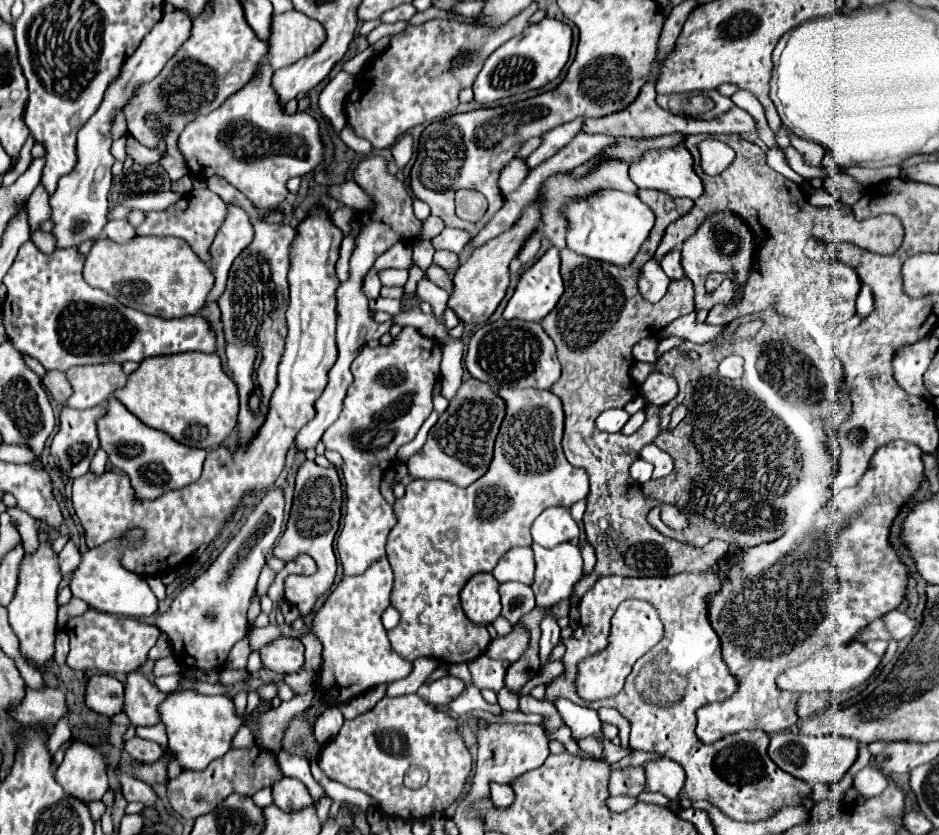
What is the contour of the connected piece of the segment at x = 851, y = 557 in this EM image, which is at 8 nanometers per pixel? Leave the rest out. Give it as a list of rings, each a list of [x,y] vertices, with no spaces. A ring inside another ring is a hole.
[[[895,440],[895,442],[889,442],[889,444],[881,446],[881,448],[873,454],[871,464],[869,464],[869,470],[863,474],[863,478],[861,478],[853,488],[843,490],[843,492],[839,494],[841,500],[837,500],[837,502],[829,508],[827,514],[833,514],[833,522],[829,524],[829,530],[825,528],[825,524],[819,524],[819,538],[813,538],[813,530],[809,530],[809,532],[807,532],[805,536],[801,536],[801,538],[787,538],[787,536],[781,536],[779,540],[775,540],[773,556],[759,558],[759,560],[757,560],[757,546],[747,548],[747,552],[745,552],[745,556],[739,560],[739,564],[735,564],[735,568],[727,574],[721,592],[715,594],[715,596],[709,600],[709,620],[711,620],[711,624],[713,624],[713,628],[715,628],[719,640],[721,640],[723,660],[725,660],[725,664],[729,666],[731,674],[739,680],[739,690],[737,690],[735,696],[723,700],[723,702],[713,702],[713,704],[707,704],[707,706],[703,706],[703,708],[697,710],[697,736],[701,738],[703,744],[713,744],[713,742],[725,738],[727,734],[735,734],[735,732],[739,732],[739,730],[753,730],[753,728],[759,728],[759,730],[763,730],[763,732],[767,732],[767,734],[773,734],[773,732],[781,732],[781,730],[791,728],[791,726],[799,720],[797,714],[795,714],[795,704],[797,704],[797,698],[799,698],[799,696],[795,696],[793,692],[783,692],[783,690],[777,686],[777,676],[779,676],[781,672],[785,672],[787,668],[801,664],[801,662],[807,660],[811,654],[815,654],[815,652],[821,650],[823,646],[827,646],[831,634],[839,632],[841,628],[843,628],[843,630],[861,630],[861,628],[865,628],[867,624],[871,624],[873,620],[877,620],[877,618],[885,616],[887,612],[899,608],[899,604],[901,604],[903,598],[905,598],[907,568],[897,560],[897,554],[893,554],[893,550],[891,550],[891,546],[889,546],[889,528],[891,528],[891,522],[893,522],[893,518],[897,516],[901,504],[913,496],[913,492],[917,490],[917,486],[919,486],[919,482],[921,482],[921,476],[923,476],[923,460],[921,460],[921,456],[923,456],[923,452],[921,452],[915,444],[909,444],[909,442],[903,442],[903,440]]]

